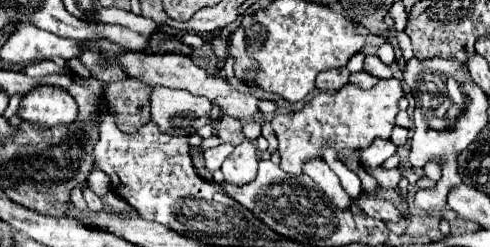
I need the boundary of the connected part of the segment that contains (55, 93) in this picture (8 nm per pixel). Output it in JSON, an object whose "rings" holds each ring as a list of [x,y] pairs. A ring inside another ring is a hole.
{"rings":[[[40,86],[22,98],[18,114],[22,120],[40,124],[44,130],[48,130],[74,122],[78,106],[66,90],[56,86]]]}

